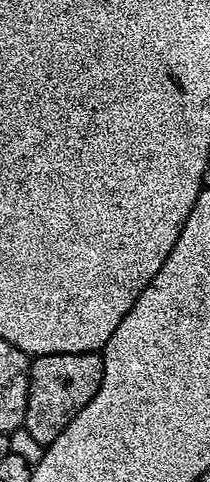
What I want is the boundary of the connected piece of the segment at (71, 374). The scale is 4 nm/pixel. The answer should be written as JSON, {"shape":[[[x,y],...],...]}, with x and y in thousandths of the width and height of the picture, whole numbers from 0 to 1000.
{"shape":[[[224,726],[148,747],[138,817],[110,886],[162,915],[233,923],[371,855],[462,817],[490,782],[490,743],[471,730]]]}

